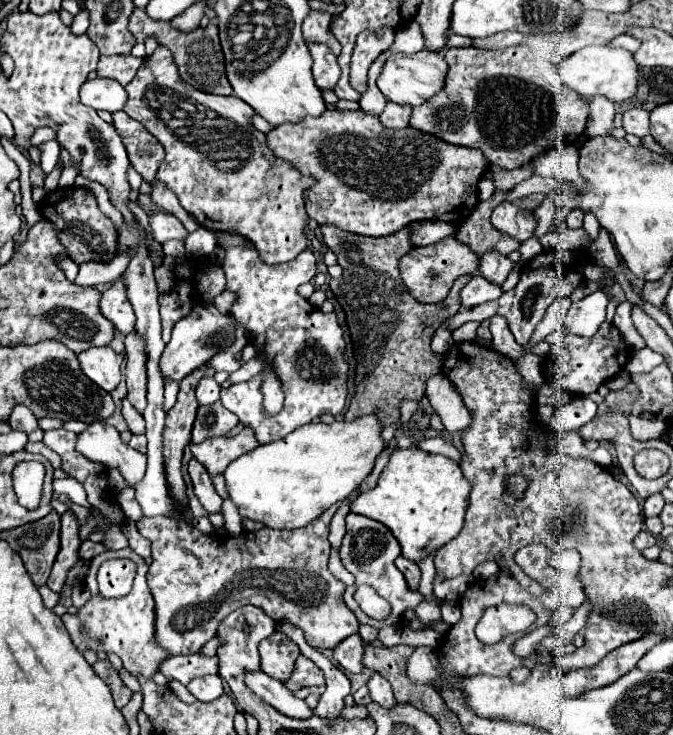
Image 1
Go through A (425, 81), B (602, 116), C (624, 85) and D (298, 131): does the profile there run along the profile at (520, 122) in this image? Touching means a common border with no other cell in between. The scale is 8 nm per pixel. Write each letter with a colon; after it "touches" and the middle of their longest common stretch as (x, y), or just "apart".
A: touches (444, 81)
B: touches (588, 116)
C: touches (575, 91)
D: touches (451, 143)

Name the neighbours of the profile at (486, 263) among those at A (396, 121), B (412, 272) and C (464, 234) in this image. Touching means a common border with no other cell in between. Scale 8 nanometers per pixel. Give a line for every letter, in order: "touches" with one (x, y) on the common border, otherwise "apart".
A: apart
B: touches (478, 266)
C: touches (493, 251)

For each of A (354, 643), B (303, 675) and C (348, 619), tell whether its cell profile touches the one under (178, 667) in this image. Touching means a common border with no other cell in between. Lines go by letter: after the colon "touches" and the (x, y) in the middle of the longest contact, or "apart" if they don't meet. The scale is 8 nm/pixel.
A: apart
B: apart
C: touches (183, 654)

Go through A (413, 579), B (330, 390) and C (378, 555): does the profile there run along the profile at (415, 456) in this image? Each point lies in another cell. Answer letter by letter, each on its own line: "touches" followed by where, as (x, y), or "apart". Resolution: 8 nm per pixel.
A: touches (408, 558)
B: apart
C: touches (381, 524)

